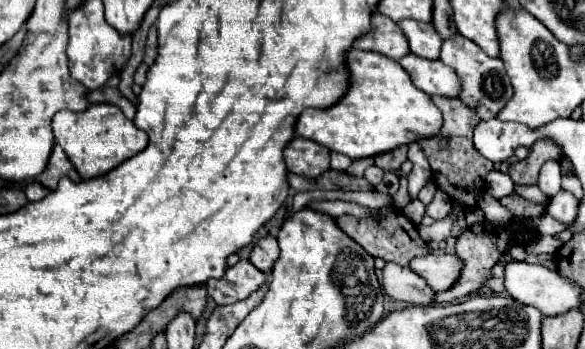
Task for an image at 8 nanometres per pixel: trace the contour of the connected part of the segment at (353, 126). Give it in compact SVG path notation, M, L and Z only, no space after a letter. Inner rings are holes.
M348 49L346 69L350 83L344 97L328 109L302 111L296 121L296 135L344 153L350 159L386 153L394 147L438 135L442 127L440 109L434 107L424 91L414 87L410 75L396 61L370 51Z

